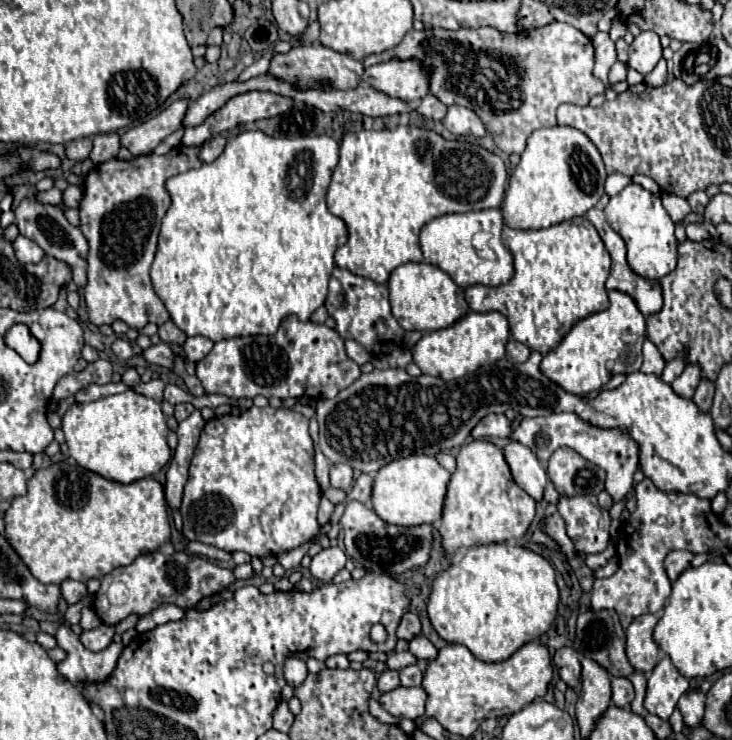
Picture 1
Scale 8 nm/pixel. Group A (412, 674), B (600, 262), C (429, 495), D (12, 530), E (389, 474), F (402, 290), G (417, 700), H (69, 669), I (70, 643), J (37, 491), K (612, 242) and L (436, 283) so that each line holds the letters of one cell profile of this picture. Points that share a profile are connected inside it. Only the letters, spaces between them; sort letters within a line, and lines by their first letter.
A
B
C E
D J
F L
G
H I
K

